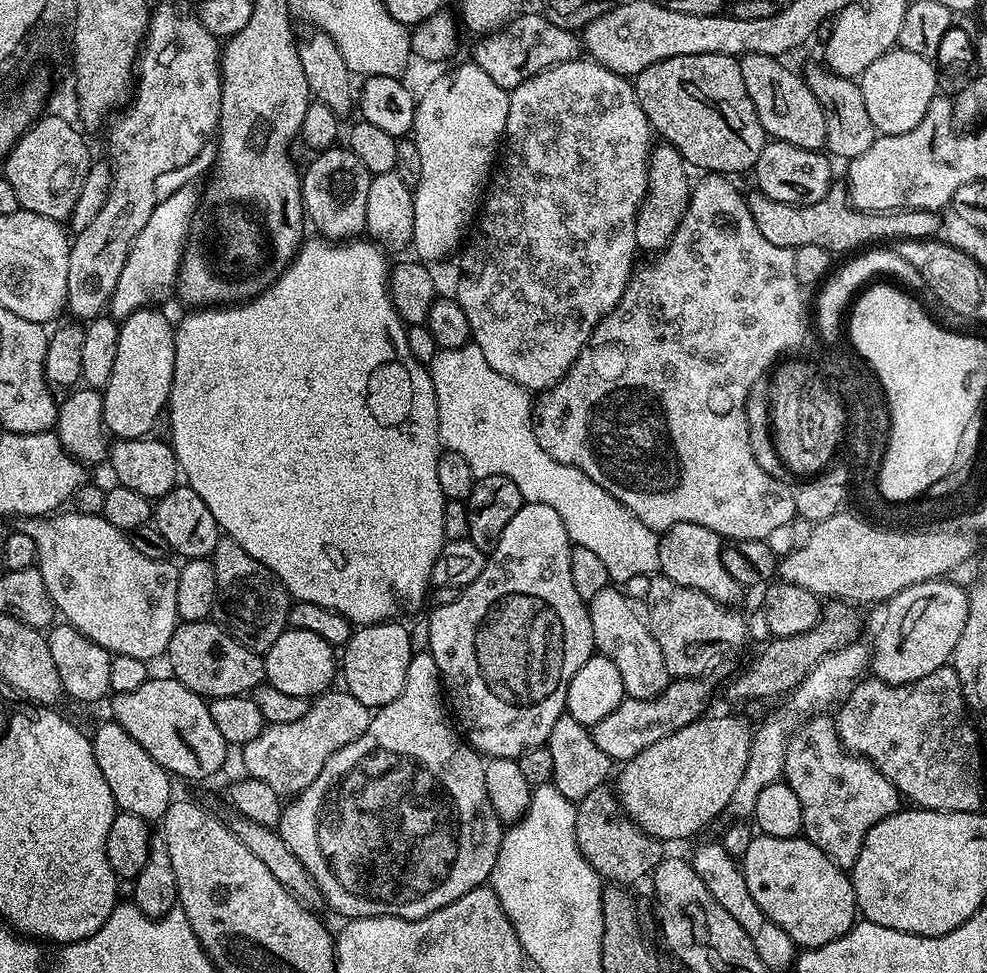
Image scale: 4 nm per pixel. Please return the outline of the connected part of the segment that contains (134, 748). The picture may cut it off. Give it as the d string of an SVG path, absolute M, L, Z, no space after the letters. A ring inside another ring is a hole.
M111 718L105 720L105 724L97 726L96 733L91 733L90 739L98 770L102 770L102 778L106 778L110 794L114 794L117 809L149 822L163 821L174 799L173 777L158 766L158 762L154 762L154 758L150 758L150 754L146 754L146 750L142 750L142 746L138 746L138 742L134 742L120 724Z

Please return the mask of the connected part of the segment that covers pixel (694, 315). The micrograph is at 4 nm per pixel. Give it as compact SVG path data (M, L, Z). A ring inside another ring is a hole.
M708 174L703 178L705 180L700 180L697 184L695 181L694 187L691 189L688 197L688 205L686 206L686 214L682 214L682 222L678 222L678 230L674 230L674 238L670 238L670 242L667 246L649 259L652 260L649 264L644 264L641 268L639 265L639 267L633 271L632 279L628 281L624 296L618 302L618 306L614 306L614 310L610 314L606 314L606 318L602 318L600 325L592 332L592 339L589 340L588 345L580 351L576 361L568 367L567 376L562 377L553 388L539 393L538 399L535 401L532 409L532 429L534 430L534 438L538 438L538 446L542 446L542 450L546 450L546 454L550 454L550 458L554 458L566 466L574 466L578 470L582 470L582 474L586 474L586 478L598 482L598 486L602 486L602 490L606 490L614 498L618 498L618 502L622 502L622 506L626 506L626 510L630 510L634 514L634 518L638 518L638 522L650 526L657 534L663 534L667 528L674 526L678 522L694 522L698 526L706 526L706 530L714 530L721 538L727 538L728 540L768 540L772 538L772 535L774 535L779 528L780 531L787 529L788 523L798 515L796 511L796 492L793 491L793 489L788 489L787 487L789 485L785 483L785 481L779 480L778 478L770 478L770 474L766 474L766 470L762 470L762 466L758 466L758 462L754 458L754 450L750 450L750 430L746 426L746 410L744 407L746 406L746 394L750 394L750 386L754 386L754 382L765 379L766 373L781 359L779 356L782 355L783 352L788 352L791 348L803 342L804 296L800 293L803 292L802 285L798 282L798 278L794 274L793 249L773 246L773 244L758 231L758 226L754 226L754 218L750 218L750 210L748 209L748 201L745 193L743 191L740 193L739 190L728 181L731 179L729 179L727 175Z

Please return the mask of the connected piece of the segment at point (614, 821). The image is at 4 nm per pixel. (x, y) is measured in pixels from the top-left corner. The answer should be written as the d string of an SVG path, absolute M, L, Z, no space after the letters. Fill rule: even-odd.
M607 783L599 784L576 804L576 841L578 850L590 866L608 882L631 886L635 880L651 877L666 858L665 845L646 834L629 818L620 798Z

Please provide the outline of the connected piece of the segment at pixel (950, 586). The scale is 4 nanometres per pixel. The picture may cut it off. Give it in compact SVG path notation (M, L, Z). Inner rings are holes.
M948 578L927 580L896 592L883 605L882 611L884 617L880 620L880 629L876 637L870 640L870 672L875 679L887 684L904 685L906 682L918 681L947 665L965 629L969 614L968 592L963 585Z

